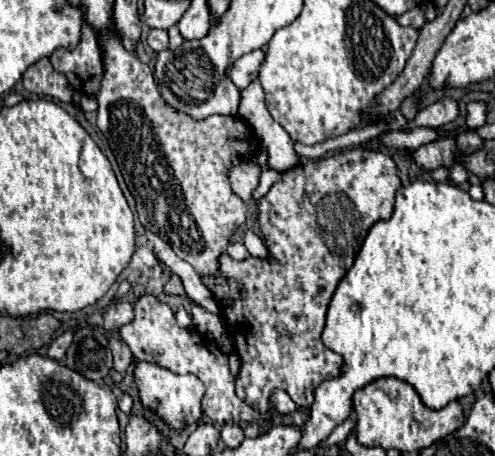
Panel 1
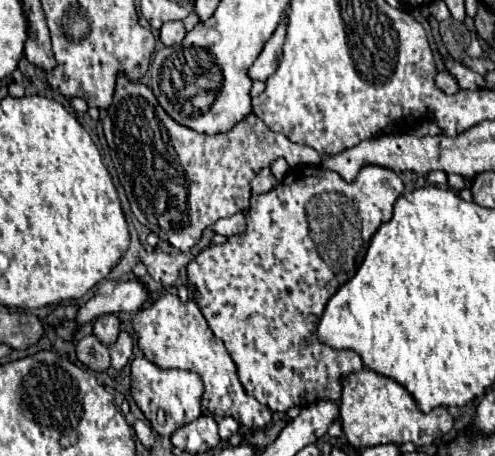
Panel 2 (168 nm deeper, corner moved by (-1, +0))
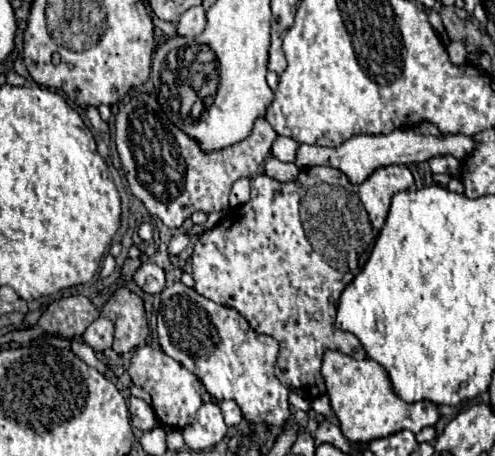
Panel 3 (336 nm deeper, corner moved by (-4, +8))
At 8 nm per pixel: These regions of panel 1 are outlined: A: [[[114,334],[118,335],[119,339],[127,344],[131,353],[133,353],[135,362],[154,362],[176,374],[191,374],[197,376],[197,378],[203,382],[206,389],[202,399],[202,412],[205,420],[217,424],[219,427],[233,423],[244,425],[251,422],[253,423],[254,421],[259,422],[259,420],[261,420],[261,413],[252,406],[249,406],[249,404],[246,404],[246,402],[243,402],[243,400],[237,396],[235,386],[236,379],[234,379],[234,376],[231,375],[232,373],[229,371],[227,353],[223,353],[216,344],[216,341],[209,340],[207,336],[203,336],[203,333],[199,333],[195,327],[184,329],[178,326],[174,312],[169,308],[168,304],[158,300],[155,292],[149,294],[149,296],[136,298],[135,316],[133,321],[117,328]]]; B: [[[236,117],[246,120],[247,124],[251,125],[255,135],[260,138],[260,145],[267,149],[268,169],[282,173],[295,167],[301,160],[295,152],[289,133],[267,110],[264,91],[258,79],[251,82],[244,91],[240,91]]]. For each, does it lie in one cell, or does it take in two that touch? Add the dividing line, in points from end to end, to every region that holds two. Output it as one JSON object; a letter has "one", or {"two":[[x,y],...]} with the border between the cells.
{"A":"one","B":"one"}

